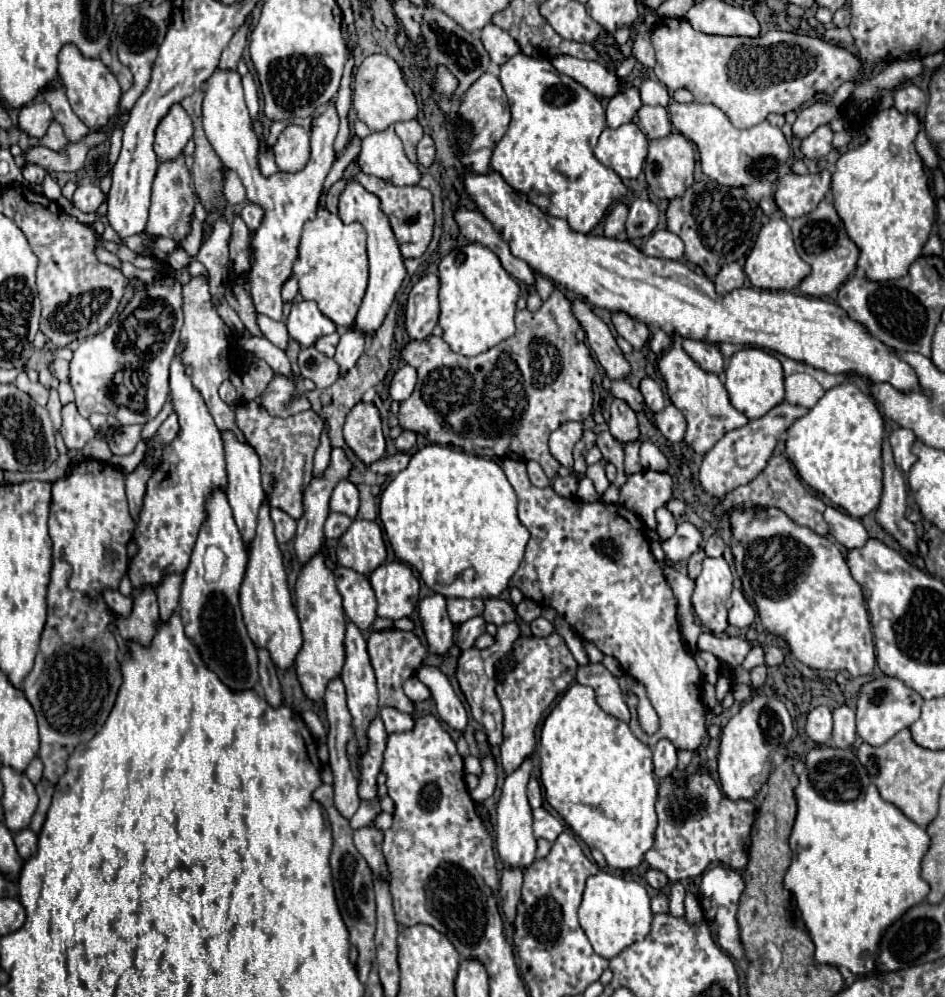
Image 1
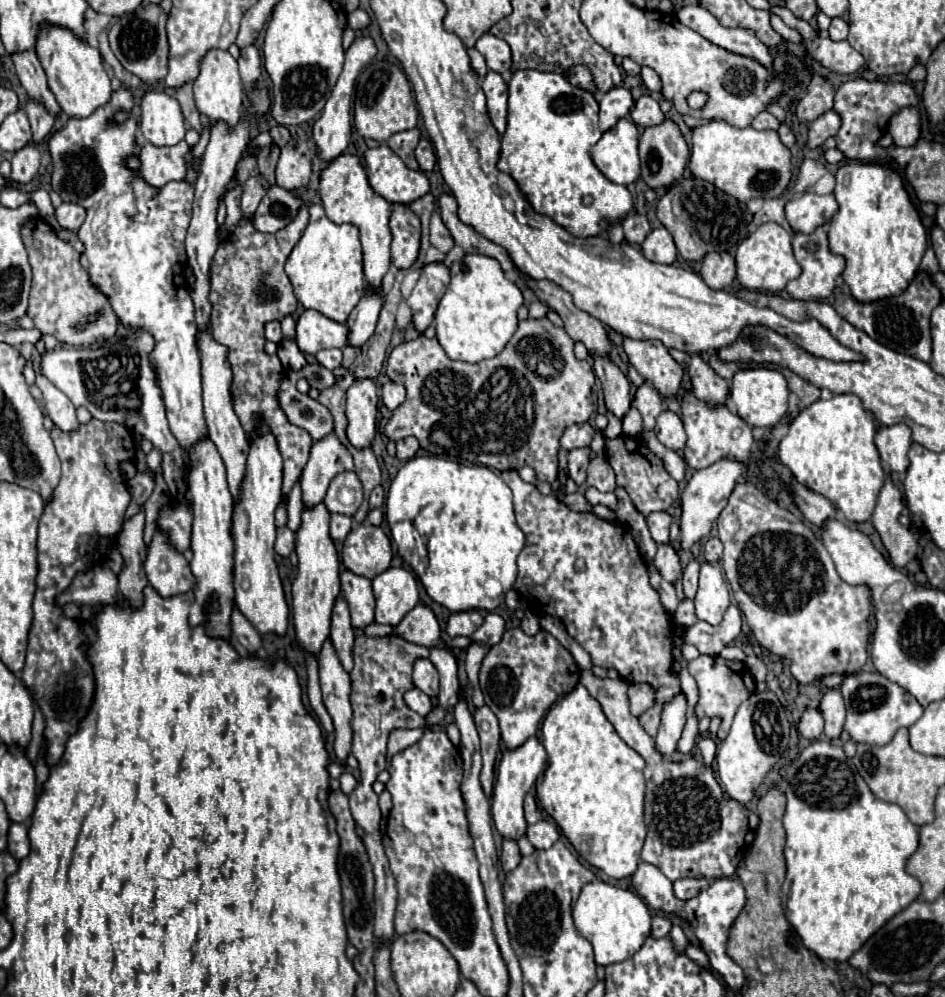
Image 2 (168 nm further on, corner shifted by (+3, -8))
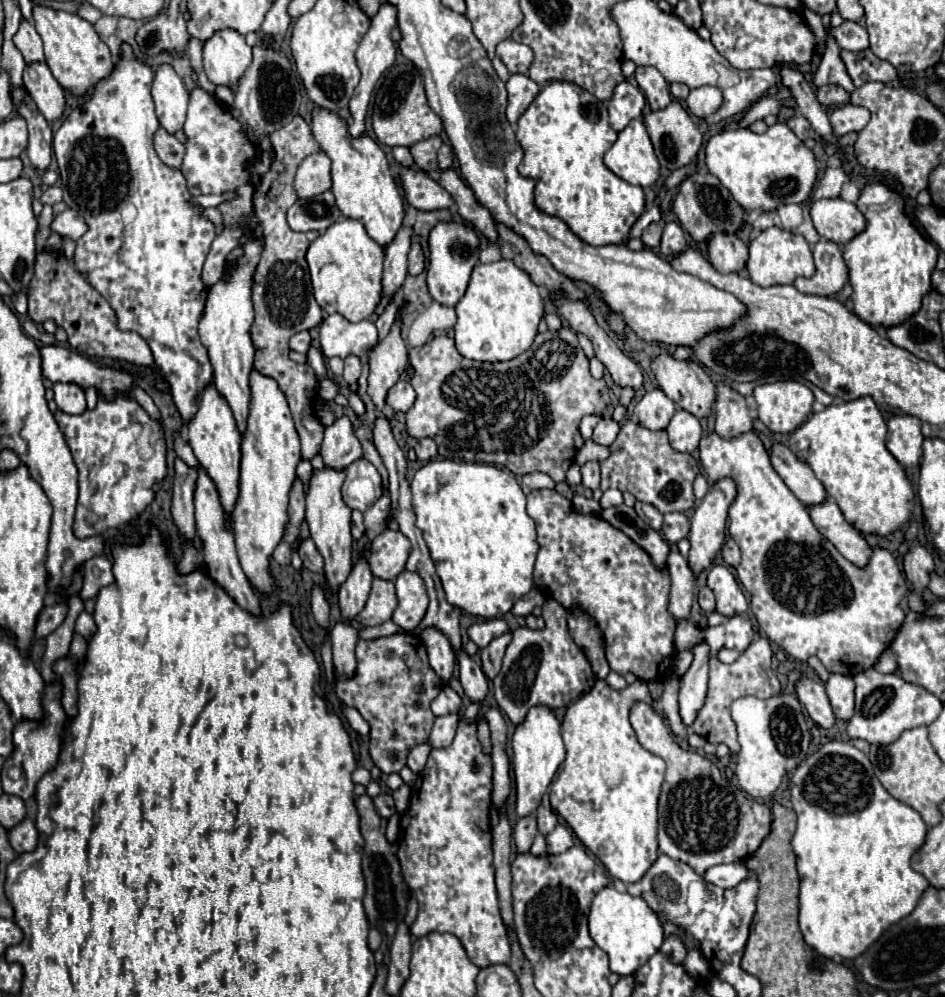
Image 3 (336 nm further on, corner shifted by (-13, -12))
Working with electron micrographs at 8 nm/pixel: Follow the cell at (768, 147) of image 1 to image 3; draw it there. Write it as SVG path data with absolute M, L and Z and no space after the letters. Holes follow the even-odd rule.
M776 122L764 134L756 134L750 128L724 130L708 140L704 152L708 172L714 174L746 210L772 210L780 204L800 204L810 196L818 176L812 150L808 150L784 122Z

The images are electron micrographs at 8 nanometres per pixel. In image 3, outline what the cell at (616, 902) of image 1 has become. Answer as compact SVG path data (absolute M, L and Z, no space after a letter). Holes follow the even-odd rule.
M606 886L594 896L588 926L592 940L612 960L610 970L620 976L630 976L640 966L644 966L650 956L658 952L664 940L664 930L658 920L658 914L642 898L630 896L628 892L618 892L614 886Z

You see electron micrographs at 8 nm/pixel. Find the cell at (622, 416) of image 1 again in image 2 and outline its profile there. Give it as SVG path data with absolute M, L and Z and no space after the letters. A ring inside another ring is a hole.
M590 352L590 356L594 360L594 374L602 382L606 406L622 420L630 408L630 380L610 358L598 356L594 352Z

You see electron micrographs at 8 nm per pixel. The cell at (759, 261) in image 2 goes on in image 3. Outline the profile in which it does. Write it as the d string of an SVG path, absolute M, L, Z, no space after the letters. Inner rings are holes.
M768 228L758 238L750 242L750 258L746 264L750 280L758 286L774 286L774 284L794 284L796 278L812 278L814 262L810 244L800 234L792 234L780 228Z

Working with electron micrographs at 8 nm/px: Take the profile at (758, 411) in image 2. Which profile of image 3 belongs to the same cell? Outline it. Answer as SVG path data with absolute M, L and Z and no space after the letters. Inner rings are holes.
M784 380L756 386L754 400L758 404L758 418L772 432L788 434L794 432L812 412L814 394L802 382Z

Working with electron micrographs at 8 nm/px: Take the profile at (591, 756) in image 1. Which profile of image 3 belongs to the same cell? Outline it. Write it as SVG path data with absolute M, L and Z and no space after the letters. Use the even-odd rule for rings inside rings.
M598 680L592 690L588 694L584 694L580 700L576 700L574 704L568 706L566 714L564 714L564 720L562 720L562 740L566 744L566 760L562 762L562 770L558 772L558 776L554 778L554 782L550 784L550 804L552 808L568 822L568 826L574 830L574 834L580 838L580 842L596 856L600 858L600 862L606 866L608 874L622 880L624 884L632 884L632 882L638 882L646 872L648 868L656 862L658 858L658 838L656 838L656 828L658 828L658 796L660 796L660 786L662 786L662 780L664 780L664 770L666 770L666 762L658 756L654 756L652 752L644 750L638 740L636 740L636 734L628 722L628 712L630 712L630 706L638 700L648 700L648 684L642 682L642 680L636 680L634 684L630 684L628 688L624 690L612 690L606 680Z

